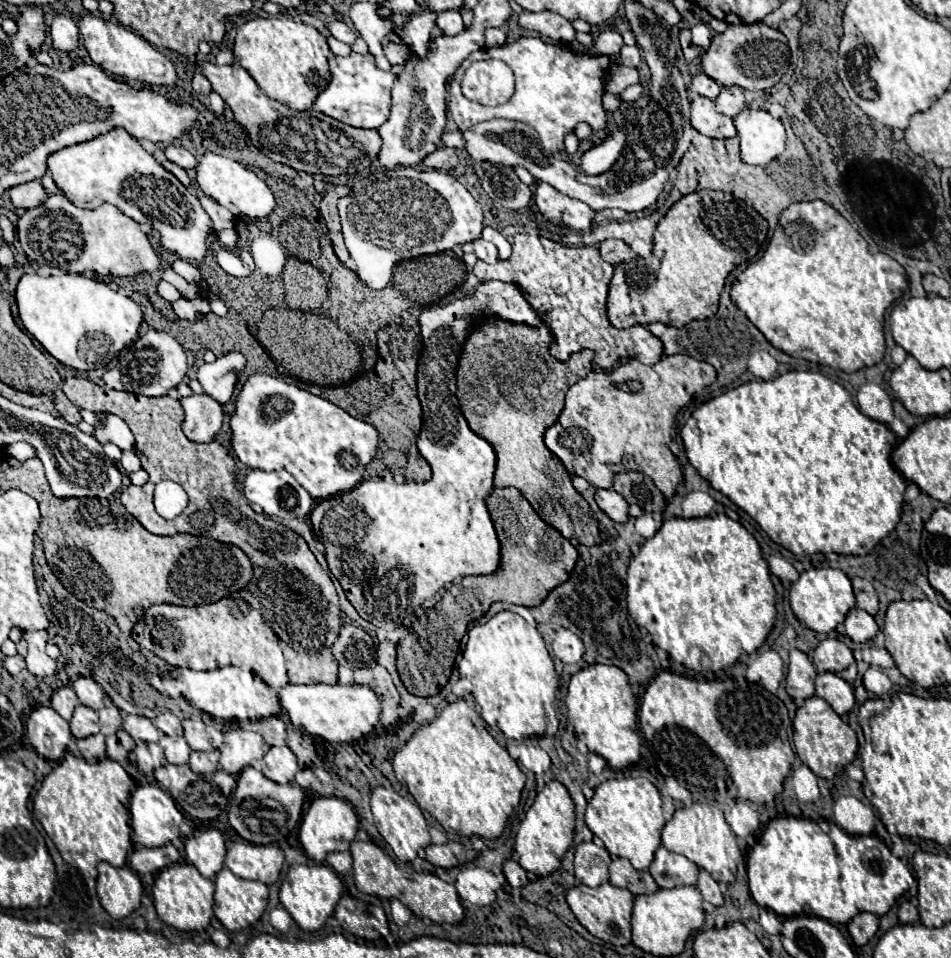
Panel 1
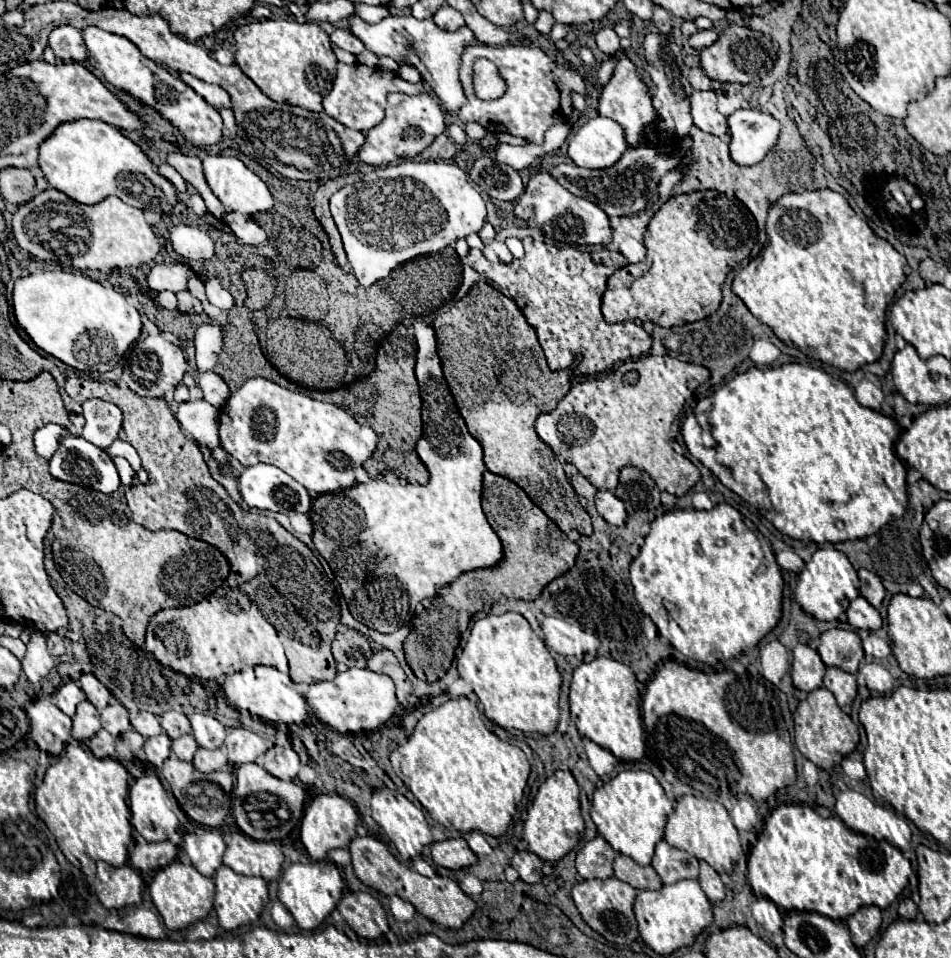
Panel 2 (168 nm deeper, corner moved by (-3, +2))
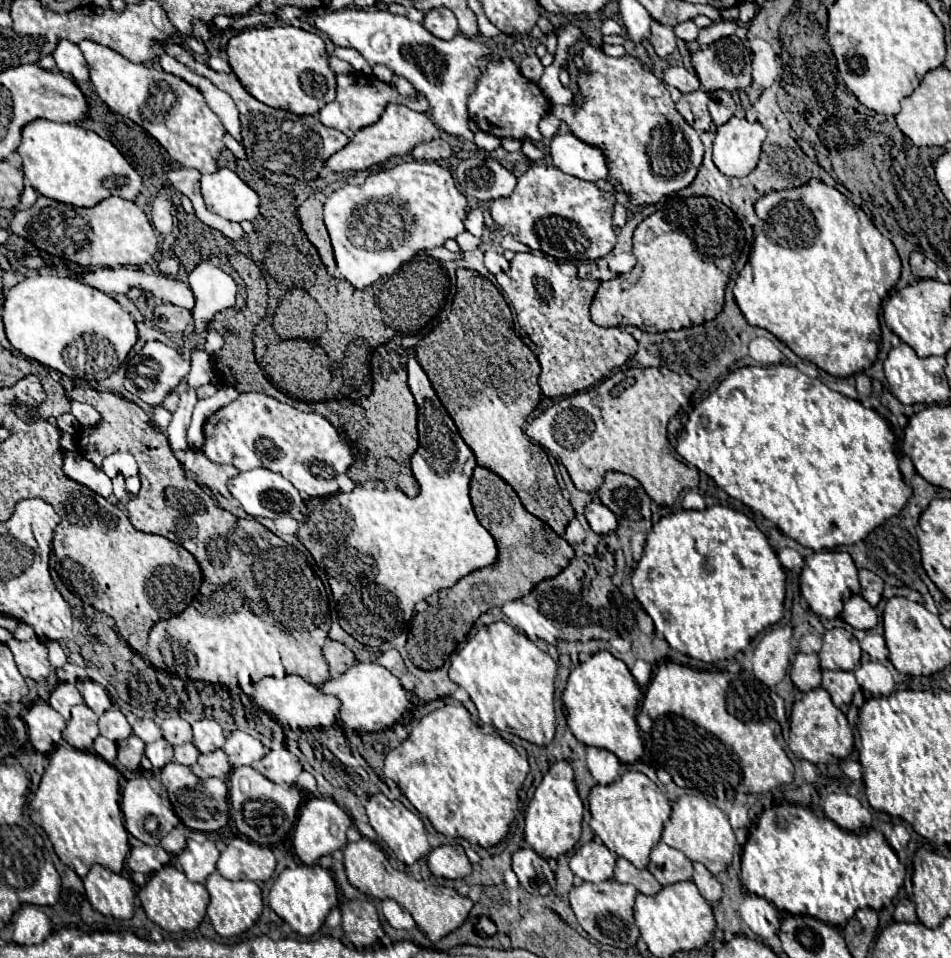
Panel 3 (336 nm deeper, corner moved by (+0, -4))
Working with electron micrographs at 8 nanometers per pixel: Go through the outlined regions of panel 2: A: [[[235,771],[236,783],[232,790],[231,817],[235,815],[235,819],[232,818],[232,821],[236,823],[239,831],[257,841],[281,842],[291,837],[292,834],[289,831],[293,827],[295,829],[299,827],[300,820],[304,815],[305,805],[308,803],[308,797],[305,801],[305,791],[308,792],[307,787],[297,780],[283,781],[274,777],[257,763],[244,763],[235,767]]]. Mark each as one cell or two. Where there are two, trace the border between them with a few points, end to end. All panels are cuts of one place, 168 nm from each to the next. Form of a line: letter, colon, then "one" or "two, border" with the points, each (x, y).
A: one

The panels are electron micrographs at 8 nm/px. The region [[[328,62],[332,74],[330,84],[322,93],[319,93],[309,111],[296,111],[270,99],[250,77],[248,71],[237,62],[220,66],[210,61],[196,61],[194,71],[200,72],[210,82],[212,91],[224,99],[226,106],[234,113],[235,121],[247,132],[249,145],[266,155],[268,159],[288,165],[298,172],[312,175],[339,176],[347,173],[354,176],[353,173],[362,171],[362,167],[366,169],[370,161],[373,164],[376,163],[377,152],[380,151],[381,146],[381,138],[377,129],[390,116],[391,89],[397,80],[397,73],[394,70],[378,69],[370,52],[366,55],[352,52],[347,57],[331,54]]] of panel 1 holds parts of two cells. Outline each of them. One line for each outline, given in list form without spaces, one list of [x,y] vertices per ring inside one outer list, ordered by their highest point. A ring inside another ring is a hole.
[[[370,52],[366,55],[359,55],[358,53],[350,53],[347,57],[339,57],[331,54],[328,59],[329,68],[331,71],[330,84],[319,93],[316,101],[313,103],[312,109],[336,121],[351,125],[351,127],[362,129],[375,129],[377,130],[382,124],[387,121],[390,116],[391,107],[391,89],[393,89],[394,82],[397,80],[397,73],[394,70],[382,71],[376,67]]]
[[[196,61],[194,67],[194,71],[200,72],[210,82],[212,91],[220,95],[226,106],[234,113],[235,121],[247,132],[249,145],[266,155],[268,159],[288,165],[298,172],[321,176],[339,176],[344,173],[354,176],[353,173],[362,171],[362,167],[366,169],[370,165],[370,161],[373,164],[376,163],[377,152],[380,151],[381,146],[378,130],[351,127],[351,125],[345,125],[345,123],[324,115],[324,113],[314,111],[312,108],[309,111],[296,111],[286,105],[281,105],[280,102],[265,95],[256,81],[250,77],[248,71],[237,62],[220,66],[210,63],[210,61]]]

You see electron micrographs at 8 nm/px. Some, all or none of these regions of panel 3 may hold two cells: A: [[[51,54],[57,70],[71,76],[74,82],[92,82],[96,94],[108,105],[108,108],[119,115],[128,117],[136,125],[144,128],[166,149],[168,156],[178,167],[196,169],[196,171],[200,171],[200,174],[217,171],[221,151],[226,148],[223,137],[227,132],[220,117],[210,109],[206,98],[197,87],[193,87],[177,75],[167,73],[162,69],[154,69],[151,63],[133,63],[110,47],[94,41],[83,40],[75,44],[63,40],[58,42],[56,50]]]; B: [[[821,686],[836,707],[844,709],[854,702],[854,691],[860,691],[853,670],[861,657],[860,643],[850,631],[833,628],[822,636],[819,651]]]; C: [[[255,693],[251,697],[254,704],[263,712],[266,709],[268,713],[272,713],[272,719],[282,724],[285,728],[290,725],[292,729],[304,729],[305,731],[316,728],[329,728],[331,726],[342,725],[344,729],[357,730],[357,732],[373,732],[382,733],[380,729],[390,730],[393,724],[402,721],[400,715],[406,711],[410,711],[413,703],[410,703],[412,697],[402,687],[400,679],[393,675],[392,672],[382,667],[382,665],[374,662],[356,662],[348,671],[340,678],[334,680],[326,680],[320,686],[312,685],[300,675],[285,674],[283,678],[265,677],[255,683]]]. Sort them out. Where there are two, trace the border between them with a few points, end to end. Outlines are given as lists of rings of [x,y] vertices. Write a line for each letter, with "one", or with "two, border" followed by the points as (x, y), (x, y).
A: two, border (77, 43), (77, 47), (87, 63), (89, 81)
B: two, border (821, 670), (828, 668), (852, 671)
C: two, border (318, 687), (328, 694), (333, 694), (340, 701), (336, 718), (338, 722)

